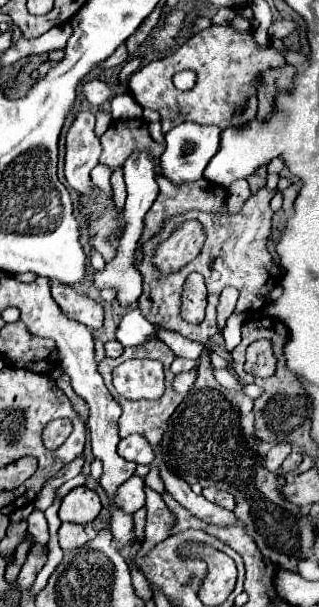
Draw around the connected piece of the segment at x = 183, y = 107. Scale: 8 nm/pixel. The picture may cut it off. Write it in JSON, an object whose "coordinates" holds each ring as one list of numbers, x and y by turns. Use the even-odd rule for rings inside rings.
{"coordinates":[[212,25,212,27,192,35,174,53,138,69,130,77,130,91,132,91,134,99,138,101,138,105,150,107,150,109,154,109,162,115,160,123,162,123,164,133,168,133,172,127,176,127,184,121,194,121,194,123,200,123,200,125,216,125,220,129,226,129,226,127,232,127,232,125,244,125,244,123,248,123,256,117,256,105,258,105,258,101,256,101,256,81,258,81,264,69,272,69,272,67,278,67,278,65,284,65,284,63,286,61,284,61,284,55,280,51,270,49,270,47,260,49,254,43,252,33,232,31,230,25,222,25,222,27],[182,69,194,69,196,75,198,75,196,85,190,91,178,91,172,85,172,75,182,71]]}

